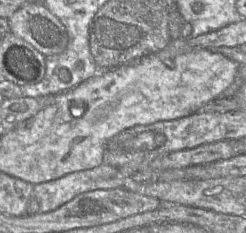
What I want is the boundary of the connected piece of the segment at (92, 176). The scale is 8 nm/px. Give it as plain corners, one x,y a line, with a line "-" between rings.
107,164
72,172
58,179
33,185
32,198
40,204
40,212
50,212
78,194
123,187
125,177
114,177
117,172
115,168

